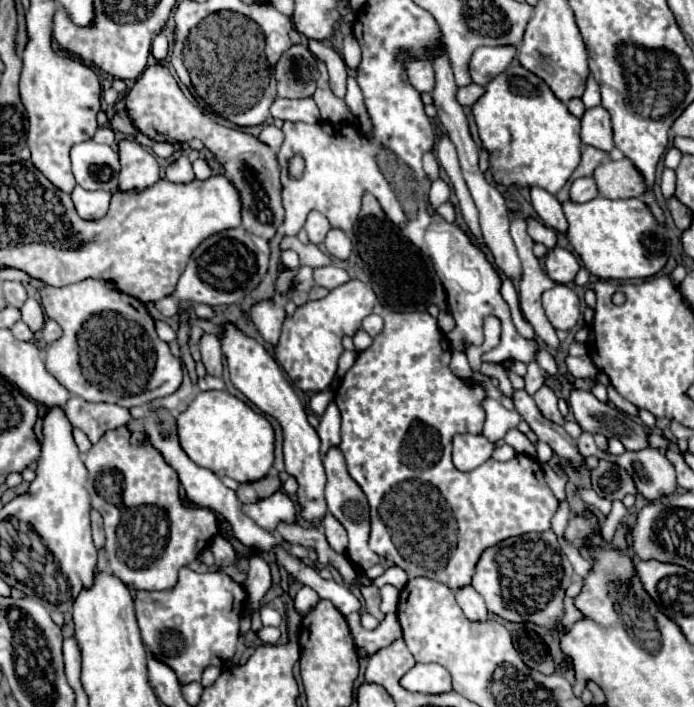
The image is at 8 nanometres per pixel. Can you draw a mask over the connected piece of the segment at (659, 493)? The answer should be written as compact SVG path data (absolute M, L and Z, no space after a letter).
M643 449L635 453L625 451L623 455L603 455L601 459L613 461L625 469L635 481L639 495L647 501L665 501L677 491L675 469L657 449Z

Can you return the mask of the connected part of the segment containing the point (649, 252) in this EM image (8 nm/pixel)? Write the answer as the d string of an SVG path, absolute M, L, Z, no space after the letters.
M595 197L587 203L563 203L569 221L567 239L585 269L599 279L647 279L659 273L671 255L673 225L657 223L643 199Z

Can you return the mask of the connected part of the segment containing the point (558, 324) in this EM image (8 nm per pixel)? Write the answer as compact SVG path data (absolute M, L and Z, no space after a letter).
M557 283L553 289L543 293L543 309L555 329L569 331L579 321L581 301L573 289Z

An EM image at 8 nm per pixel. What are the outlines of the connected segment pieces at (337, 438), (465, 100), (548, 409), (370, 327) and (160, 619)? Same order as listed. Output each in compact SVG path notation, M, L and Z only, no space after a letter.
M335 403L327 407L327 411L321 415L321 423L317 427L319 439L321 439L321 453L325 455L331 447L337 447L341 443L341 415Z
M471 83L471 85L459 89L457 101L459 101L463 107L473 107L483 93L485 93L485 87L481 87L481 85L477 85L477 83Z
M543 385L543 387L533 395L533 399L535 399L539 411L541 411L549 421L559 423L559 425L565 423L563 415L561 415L559 409L557 409L557 395L555 395L555 391L553 391L549 385Z
M367 315L365 319L363 319L363 329L371 335L371 337L375 337L375 335L379 335L381 333L381 329L383 329L383 319L379 317L379 315Z
M189 567L179 571L179 583L165 591L137 591L135 593L135 613L141 627L143 643L147 651L167 667L171 667L181 681L181 685L201 681L201 655L215 655L215 665L229 661L235 655L237 635L239 635L239 611L243 609L247 593L239 583L235 583L225 573L195 573Z

